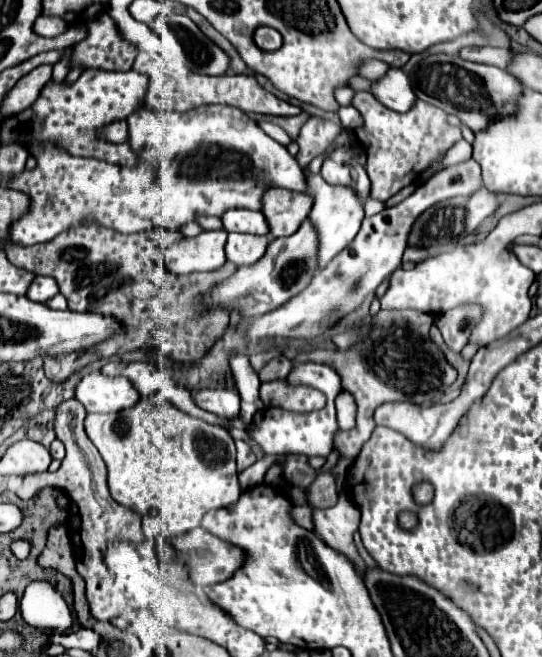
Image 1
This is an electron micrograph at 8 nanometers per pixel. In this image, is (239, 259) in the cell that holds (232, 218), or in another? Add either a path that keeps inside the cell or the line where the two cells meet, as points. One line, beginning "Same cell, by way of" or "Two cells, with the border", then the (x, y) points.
Two cells, with the border (228, 232), (269, 236)

